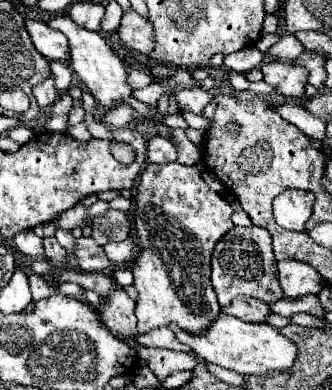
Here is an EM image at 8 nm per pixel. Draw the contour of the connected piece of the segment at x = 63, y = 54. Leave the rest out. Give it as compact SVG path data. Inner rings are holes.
M27 19L27 31L35 43L35 49L49 61L65 61L67 59L67 37L61 31L51 29L43 21Z

